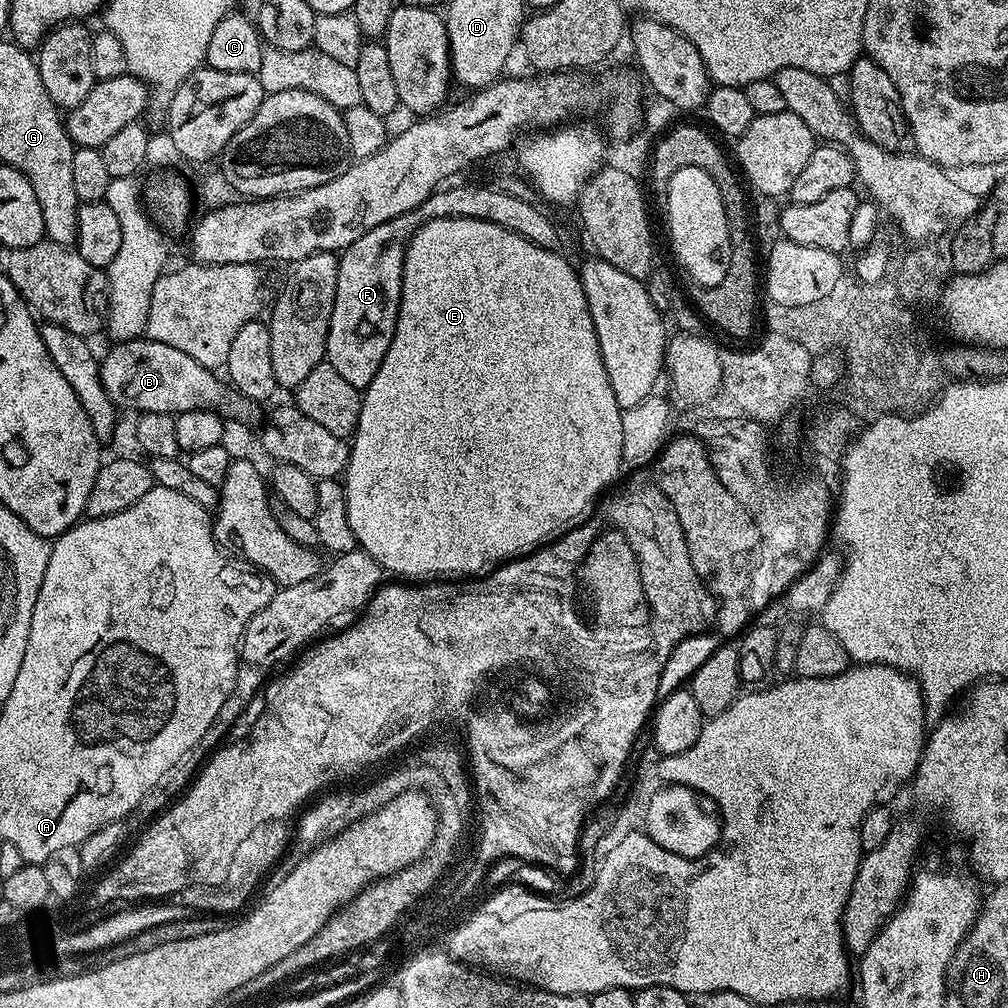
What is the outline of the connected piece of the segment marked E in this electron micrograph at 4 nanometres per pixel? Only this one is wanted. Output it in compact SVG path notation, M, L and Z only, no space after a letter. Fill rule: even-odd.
M439 216L433 220L426 220L416 233L408 239L408 246L404 249L404 265L402 266L402 294L400 295L400 309L396 319L394 338L390 342L390 350L386 350L386 358L382 358L382 366L378 374L370 382L370 386L363 389L360 402L360 417L356 431L350 437L348 450L348 464L342 473L344 497L346 498L346 514L350 522L350 530L354 530L357 545L378 562L385 573L396 578L432 578L428 576L452 576L448 578L476 578L481 574L492 572L497 566L531 553L541 545L547 544L553 538L560 536L573 522L579 521L585 515L588 507L595 505L601 499L605 490L611 489L617 483L616 475L622 469L622 409L618 406L618 398L614 398L614 389L610 387L610 378L606 374L606 366L602 362L602 350L598 346L598 334L594 330L594 318L590 318L590 306L586 302L586 294L582 290L580 273L566 257L560 256L559 251L543 249L542 246L528 241L525 237L503 228L495 219L480 220L476 216Z

